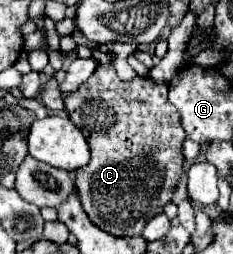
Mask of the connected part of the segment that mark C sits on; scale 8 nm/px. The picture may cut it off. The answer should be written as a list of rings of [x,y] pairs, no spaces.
[[[100,63],[86,83],[82,83],[76,91],[64,95],[64,105],[72,123],[84,133],[92,153],[88,165],[76,171],[76,189],[84,211],[96,227],[110,235],[142,235],[144,225],[154,215],[162,213],[164,205],[174,197],[178,179],[184,173],[182,143],[186,135],[182,131],[176,107],[168,101],[168,85],[154,83],[150,77],[134,77],[132,81],[122,81],[114,71],[114,63]]]

